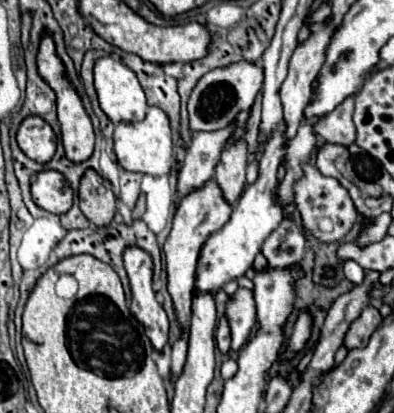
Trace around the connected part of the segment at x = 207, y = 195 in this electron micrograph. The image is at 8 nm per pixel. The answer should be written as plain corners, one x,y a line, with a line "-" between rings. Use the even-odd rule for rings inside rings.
216,179
206,181
202,187
194,189
192,193
184,195
178,203
176,215
174,215
174,225
172,231
164,243
164,255
166,255
166,271
168,271
168,291
174,301
174,309
178,315
178,323
184,329
184,335
172,345
172,367
170,375
178,377
182,373
184,361
186,361
186,345
188,345
188,323
190,323
190,313
192,313
192,291
194,291
194,271
196,271
196,261
200,255
200,249
204,247
206,239
220,231
232,215
232,207
226,203
222,189
218,187

